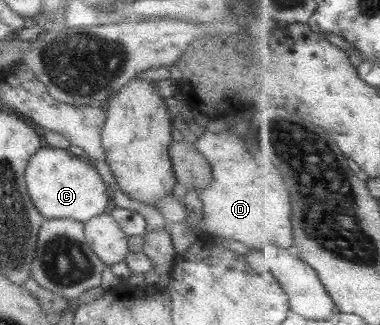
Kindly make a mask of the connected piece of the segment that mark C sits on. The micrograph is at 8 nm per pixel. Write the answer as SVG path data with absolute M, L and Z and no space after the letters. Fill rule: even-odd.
M41 146L27 165L25 180L29 195L44 218L67 218L85 223L109 207L107 186L96 166L85 156L77 157L68 149Z

